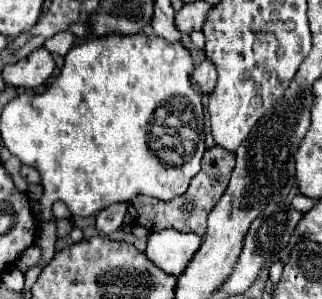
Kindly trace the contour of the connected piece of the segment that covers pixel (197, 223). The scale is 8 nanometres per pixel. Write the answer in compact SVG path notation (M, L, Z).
M213 146L207 148L203 154L203 164L201 164L201 172L193 178L187 194L171 200L171 202L161 202L157 198L149 198L149 196L137 196L129 202L129 214L133 218L133 224L145 226L149 232L157 232L163 228L175 228L181 232L193 232L203 236L207 230L207 214L213 210L215 202L223 196L231 172L235 166L235 156L229 154L227 150Z

